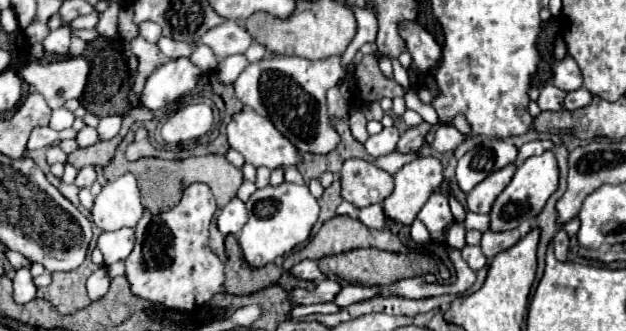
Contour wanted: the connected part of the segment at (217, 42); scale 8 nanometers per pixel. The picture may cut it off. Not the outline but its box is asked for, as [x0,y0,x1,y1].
[199,21,253,59]

